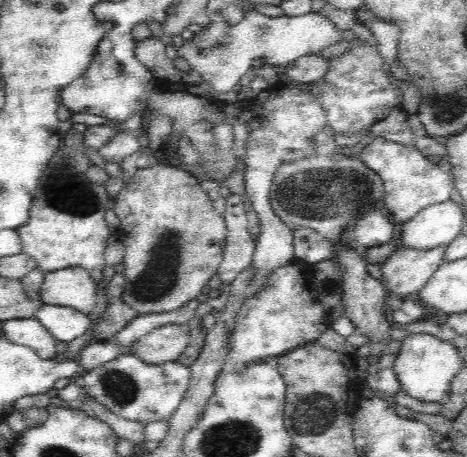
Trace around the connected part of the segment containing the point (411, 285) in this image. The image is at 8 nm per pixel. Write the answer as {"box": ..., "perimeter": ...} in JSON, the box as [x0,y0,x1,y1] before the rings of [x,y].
{"box":[381,244,446,298],"perimeter":[[[398,244],[394,252],[381,264],[382,284],[389,296],[404,298],[416,294],[435,274],[440,263],[444,262],[446,247],[434,247],[425,251]]]}

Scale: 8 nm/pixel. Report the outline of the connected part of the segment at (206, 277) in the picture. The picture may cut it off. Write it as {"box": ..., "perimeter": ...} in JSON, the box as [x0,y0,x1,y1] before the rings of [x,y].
{"box":[112,162,227,314],"perimeter":[[[157,162],[148,166],[148,168],[139,168],[135,171],[134,175],[130,177],[130,180],[126,183],[126,186],[112,198],[113,209],[120,220],[120,234],[124,232],[124,238],[122,238],[122,244],[124,245],[124,273],[125,287],[124,292],[121,294],[121,299],[138,311],[138,314],[148,313],[162,313],[176,310],[183,304],[186,304],[189,300],[195,299],[198,295],[207,291],[208,281],[218,273],[219,266],[223,257],[227,226],[225,218],[222,217],[211,204],[211,200],[208,199],[206,193],[202,192],[202,188],[198,184],[198,178],[191,172],[188,172],[186,168],[178,168],[169,163]]]}

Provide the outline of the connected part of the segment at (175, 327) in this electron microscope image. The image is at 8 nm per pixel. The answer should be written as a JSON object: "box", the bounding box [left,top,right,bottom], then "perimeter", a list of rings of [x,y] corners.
{"box":[128,324,190,364],"perimeter":[[[164,324],[138,338],[128,350],[148,364],[174,362],[188,346],[190,335],[188,324]]]}

